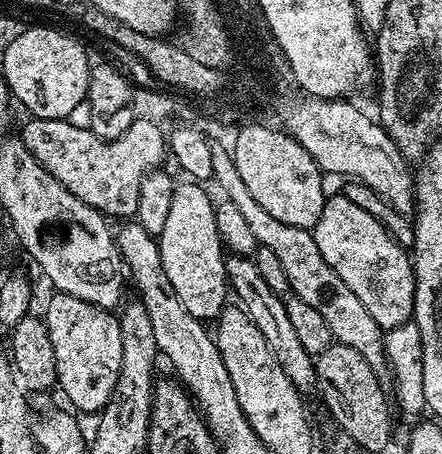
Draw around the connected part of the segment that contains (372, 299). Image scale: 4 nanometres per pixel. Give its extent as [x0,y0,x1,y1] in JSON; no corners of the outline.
[312,192,415,332]

